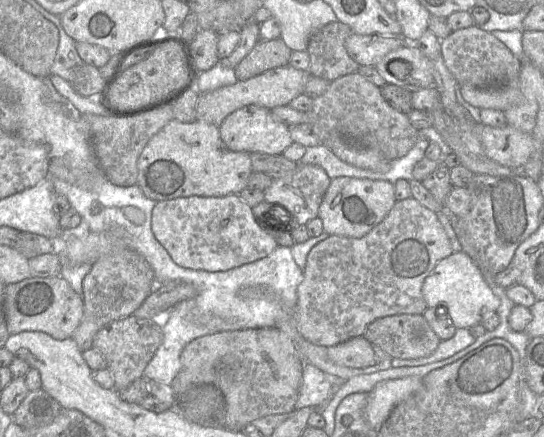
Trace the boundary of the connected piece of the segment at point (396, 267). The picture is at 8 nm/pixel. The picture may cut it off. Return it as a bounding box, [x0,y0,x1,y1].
[294,197,453,347]

